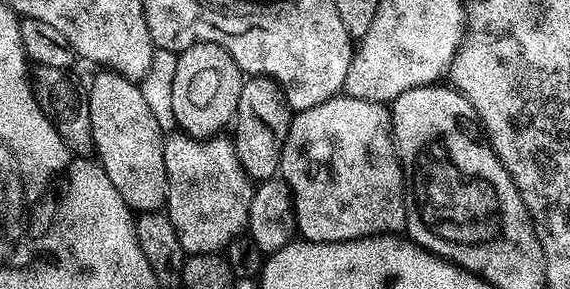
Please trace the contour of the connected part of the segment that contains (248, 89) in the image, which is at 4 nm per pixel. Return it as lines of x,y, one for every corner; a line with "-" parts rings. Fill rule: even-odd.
252,77
243,82
240,101
232,120
232,142
234,152
242,169
251,180
265,181
279,174
282,162
282,149
286,140
292,112
286,106
282,92
273,80
265,77

